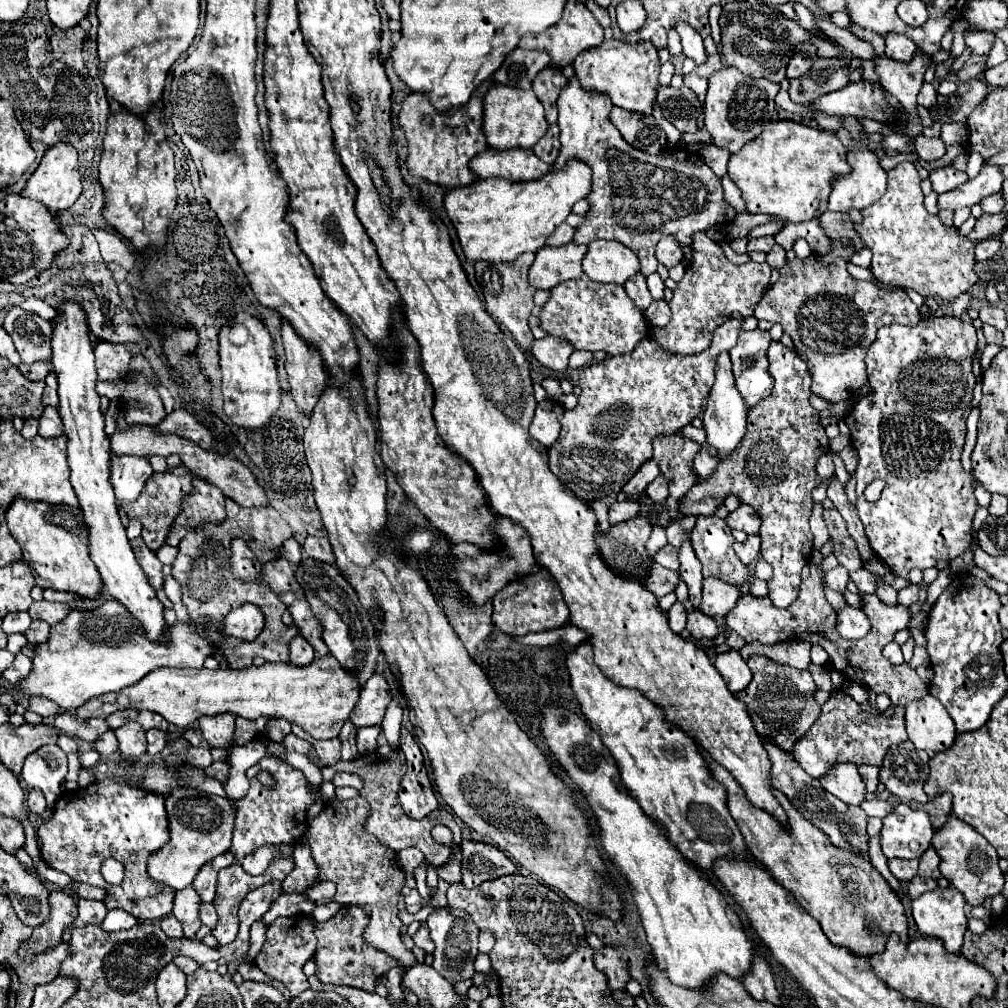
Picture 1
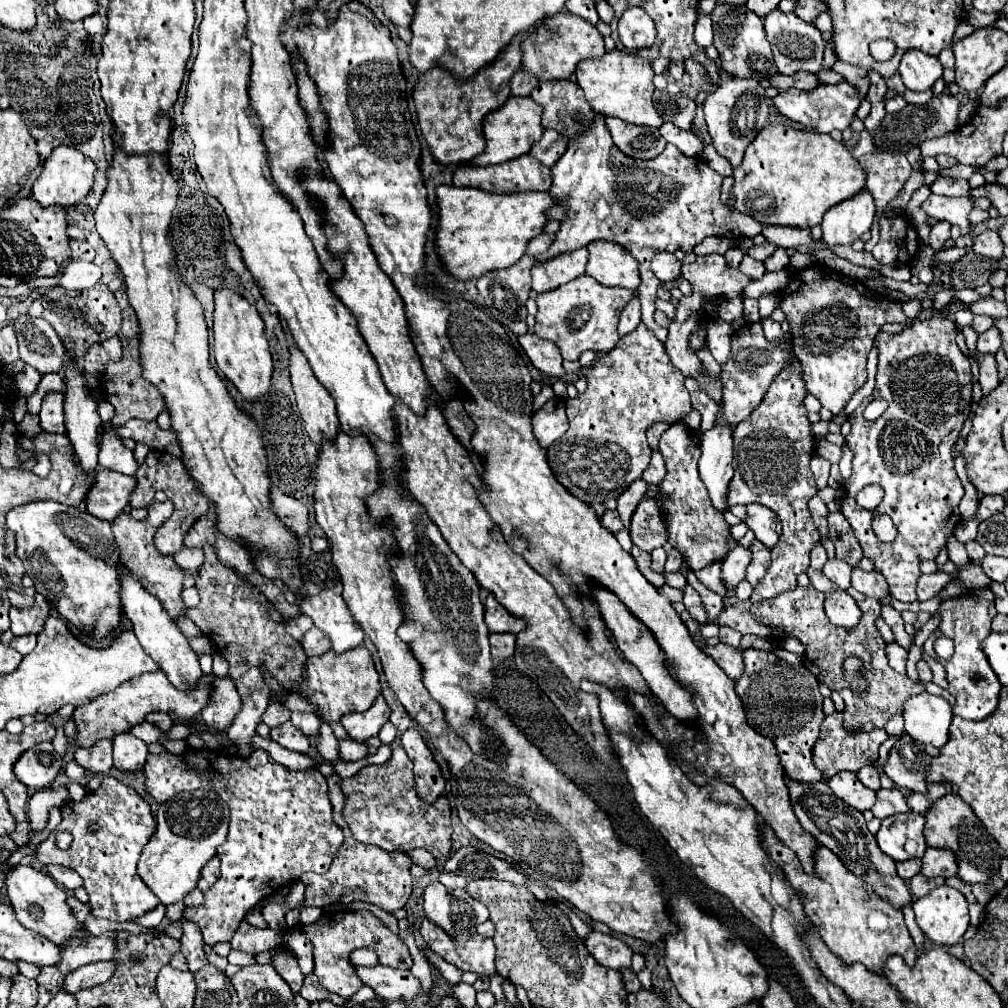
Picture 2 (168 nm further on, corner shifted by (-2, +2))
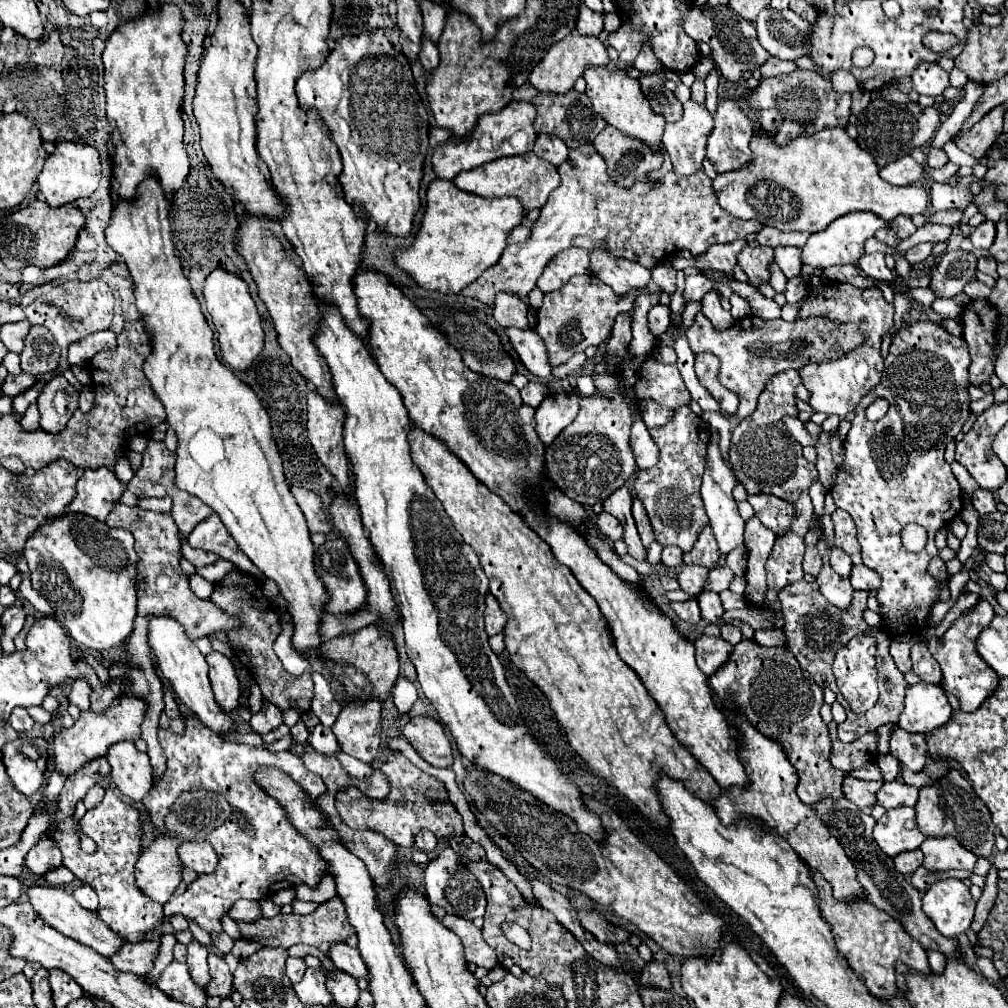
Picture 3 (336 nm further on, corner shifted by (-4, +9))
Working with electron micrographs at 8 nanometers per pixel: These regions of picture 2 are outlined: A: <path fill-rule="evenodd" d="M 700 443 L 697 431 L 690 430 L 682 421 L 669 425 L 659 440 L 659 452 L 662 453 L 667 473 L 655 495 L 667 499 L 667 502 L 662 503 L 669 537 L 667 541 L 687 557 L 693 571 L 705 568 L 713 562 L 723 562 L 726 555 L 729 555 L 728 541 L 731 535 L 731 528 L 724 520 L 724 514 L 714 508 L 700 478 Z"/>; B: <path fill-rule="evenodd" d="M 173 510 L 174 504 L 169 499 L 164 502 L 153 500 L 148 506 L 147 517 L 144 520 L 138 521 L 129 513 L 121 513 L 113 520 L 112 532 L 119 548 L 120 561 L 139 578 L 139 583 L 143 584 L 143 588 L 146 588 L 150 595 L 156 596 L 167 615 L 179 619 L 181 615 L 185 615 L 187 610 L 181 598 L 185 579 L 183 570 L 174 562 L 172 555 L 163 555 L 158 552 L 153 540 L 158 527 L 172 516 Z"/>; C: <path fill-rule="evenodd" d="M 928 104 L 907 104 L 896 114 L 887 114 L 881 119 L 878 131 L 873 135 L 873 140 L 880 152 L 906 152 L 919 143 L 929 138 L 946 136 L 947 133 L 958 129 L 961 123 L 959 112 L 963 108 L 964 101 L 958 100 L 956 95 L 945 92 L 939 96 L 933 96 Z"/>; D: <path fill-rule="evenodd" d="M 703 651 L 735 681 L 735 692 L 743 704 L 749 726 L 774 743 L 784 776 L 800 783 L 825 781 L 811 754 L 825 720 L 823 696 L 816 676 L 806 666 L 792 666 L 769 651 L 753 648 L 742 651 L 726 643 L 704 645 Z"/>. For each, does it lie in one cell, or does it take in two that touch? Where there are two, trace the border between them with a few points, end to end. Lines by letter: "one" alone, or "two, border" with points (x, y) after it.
A: one
B: one
C: one
D: two, border (743, 651), (744, 668), (737, 681)

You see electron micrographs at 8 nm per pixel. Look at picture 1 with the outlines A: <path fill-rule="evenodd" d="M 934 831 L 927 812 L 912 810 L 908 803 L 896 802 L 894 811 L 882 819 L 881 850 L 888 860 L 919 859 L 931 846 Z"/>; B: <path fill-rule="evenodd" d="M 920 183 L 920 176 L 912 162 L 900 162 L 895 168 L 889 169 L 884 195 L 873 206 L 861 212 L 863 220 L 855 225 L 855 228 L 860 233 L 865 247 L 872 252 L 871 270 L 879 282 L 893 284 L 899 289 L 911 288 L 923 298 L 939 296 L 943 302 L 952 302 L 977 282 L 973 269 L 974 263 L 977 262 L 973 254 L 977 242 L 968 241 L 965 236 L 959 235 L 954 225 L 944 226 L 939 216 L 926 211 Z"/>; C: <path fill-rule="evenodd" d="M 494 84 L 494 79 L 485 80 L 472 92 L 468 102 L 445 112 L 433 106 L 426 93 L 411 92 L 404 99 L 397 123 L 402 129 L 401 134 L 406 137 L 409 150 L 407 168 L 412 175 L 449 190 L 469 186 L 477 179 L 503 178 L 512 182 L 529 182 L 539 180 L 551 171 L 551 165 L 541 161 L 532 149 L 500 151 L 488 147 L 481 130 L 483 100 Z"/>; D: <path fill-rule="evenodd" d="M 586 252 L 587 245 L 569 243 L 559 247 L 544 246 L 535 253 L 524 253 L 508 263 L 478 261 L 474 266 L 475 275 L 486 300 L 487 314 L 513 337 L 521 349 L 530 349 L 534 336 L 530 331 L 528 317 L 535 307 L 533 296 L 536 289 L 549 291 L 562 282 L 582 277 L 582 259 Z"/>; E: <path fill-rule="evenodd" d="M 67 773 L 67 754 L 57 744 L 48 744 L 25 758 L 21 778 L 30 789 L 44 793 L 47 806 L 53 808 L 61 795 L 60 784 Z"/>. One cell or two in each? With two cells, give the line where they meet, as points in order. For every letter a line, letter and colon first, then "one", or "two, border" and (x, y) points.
A: one
B: one
C: two, border (489, 147), (480, 151), (469, 162), (469, 169), (477, 178)
D: two, border (535, 253), (534, 259), (527, 271), (527, 281), (535, 289)
E: one

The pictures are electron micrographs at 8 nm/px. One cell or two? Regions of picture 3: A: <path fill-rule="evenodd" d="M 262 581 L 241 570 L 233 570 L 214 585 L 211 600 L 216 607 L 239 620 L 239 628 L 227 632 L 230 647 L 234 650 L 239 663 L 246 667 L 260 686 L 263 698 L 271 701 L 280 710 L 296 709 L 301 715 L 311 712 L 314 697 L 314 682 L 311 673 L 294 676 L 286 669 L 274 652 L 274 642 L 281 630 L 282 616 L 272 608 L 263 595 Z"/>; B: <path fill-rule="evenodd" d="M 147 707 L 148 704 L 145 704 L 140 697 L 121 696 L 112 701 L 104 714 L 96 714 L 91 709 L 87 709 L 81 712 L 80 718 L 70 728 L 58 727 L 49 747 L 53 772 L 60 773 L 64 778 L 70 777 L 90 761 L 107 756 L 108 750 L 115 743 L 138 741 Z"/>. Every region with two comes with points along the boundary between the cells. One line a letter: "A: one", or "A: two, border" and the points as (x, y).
A: one
B: one

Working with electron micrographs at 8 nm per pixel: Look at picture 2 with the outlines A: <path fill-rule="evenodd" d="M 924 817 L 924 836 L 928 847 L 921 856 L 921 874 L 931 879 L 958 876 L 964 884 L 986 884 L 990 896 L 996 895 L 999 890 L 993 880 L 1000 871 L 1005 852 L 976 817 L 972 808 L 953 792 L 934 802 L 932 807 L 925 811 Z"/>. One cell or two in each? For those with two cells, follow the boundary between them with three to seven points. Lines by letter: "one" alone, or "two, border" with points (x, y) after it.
A: two, border (928, 845), (947, 848), (954, 854), (959, 863), (957, 875)

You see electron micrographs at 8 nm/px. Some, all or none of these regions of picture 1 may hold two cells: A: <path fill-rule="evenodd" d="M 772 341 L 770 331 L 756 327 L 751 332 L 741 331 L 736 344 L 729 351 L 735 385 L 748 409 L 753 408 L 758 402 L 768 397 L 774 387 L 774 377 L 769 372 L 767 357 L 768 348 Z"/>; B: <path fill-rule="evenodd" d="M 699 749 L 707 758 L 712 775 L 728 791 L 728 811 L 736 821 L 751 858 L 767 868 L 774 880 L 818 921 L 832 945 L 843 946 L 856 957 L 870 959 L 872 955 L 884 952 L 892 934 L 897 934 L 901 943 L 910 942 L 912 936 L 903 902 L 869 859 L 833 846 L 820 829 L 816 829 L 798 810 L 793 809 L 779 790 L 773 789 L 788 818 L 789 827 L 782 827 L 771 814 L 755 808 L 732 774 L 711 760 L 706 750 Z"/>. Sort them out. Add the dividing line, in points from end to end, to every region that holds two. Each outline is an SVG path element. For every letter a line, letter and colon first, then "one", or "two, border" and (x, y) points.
A: one
B: one

